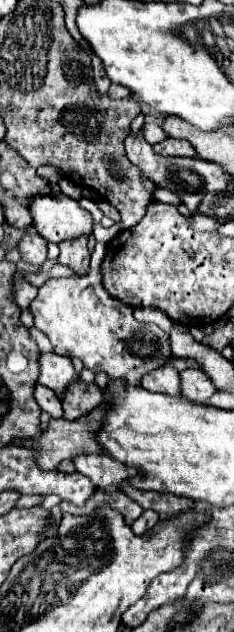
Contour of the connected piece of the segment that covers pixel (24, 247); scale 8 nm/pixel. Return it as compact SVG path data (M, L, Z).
M24 234L24 238L18 244L18 250L22 254L24 262L30 262L34 266L40 266L46 262L46 240L38 234Z

